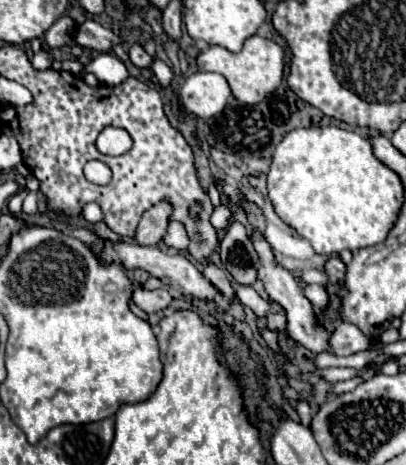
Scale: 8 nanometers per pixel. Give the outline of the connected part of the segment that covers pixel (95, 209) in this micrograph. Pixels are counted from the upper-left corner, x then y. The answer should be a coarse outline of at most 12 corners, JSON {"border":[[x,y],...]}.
{"border":[[94,202],[82,208],[82,218],[88,222],[100,222],[102,210]]}

